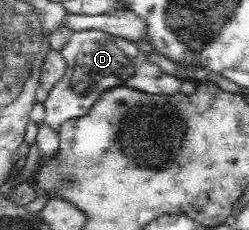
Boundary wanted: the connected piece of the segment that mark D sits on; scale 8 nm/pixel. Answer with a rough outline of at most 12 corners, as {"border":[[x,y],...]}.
{"border":[[73,31],[66,72],[43,102],[53,132],[118,86],[170,96],[182,80],[146,48]]}

